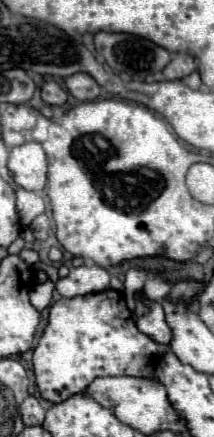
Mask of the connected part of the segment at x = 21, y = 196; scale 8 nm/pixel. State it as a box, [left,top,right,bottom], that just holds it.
[16,188,44,226]

